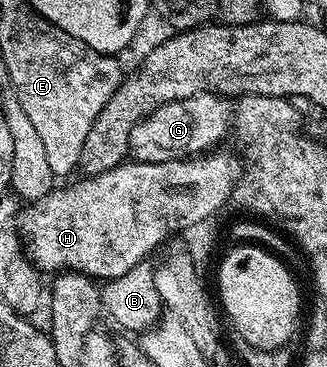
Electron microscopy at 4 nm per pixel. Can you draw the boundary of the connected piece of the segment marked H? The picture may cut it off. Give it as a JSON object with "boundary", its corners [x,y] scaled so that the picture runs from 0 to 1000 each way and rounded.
{"boundary":[[[673,409],[575,436],[550,431],[486,447],[385,436],[327,469],[251,482],[251,496],[226,507],[199,507],[190,518],[165,512],[113,550],[89,550],[58,583],[89,706],[128,741],[232,741],[266,747],[287,763],[361,757],[376,752],[376,741],[401,741],[401,730],[434,722],[453,706],[443,700],[526,627],[529,635],[547,632],[575,605],[624,594],[651,572],[676,583],[703,559],[713,518],[743,471],[743,441],[728,422],[725,433],[719,422]]]}

